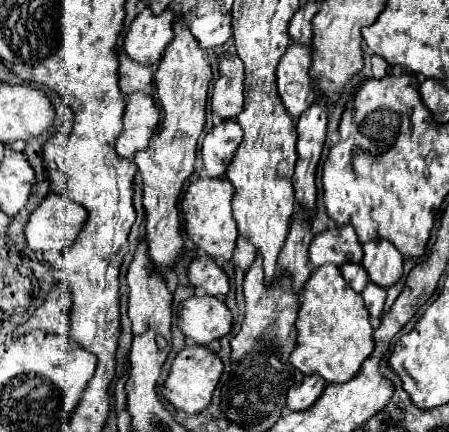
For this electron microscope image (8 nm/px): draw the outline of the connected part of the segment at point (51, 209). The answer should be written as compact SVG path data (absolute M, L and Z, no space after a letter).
M50 193L28 219L26 243L32 251L66 249L76 243L84 219L88 219L84 207L60 193Z

